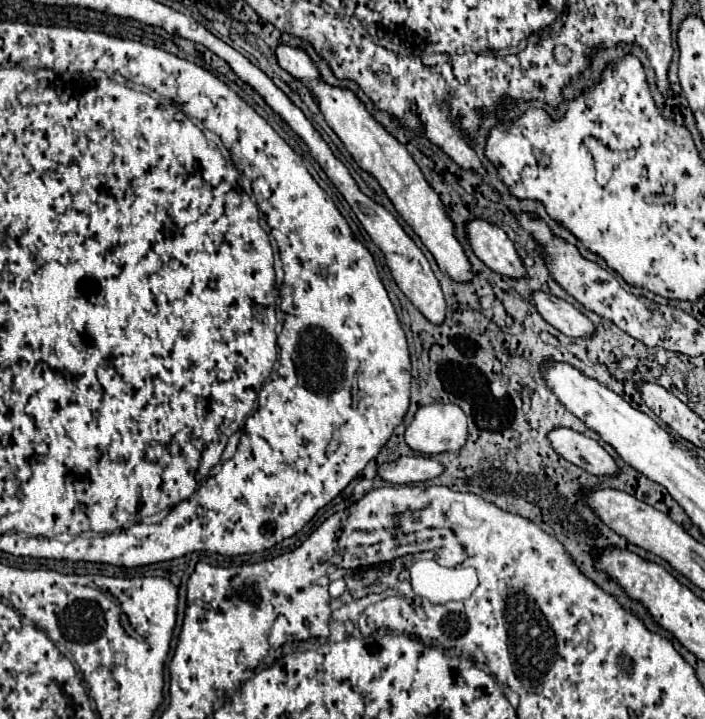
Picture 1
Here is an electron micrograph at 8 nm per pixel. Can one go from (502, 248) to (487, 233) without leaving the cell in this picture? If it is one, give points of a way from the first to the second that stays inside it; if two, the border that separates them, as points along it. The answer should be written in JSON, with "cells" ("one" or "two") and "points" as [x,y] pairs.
{"cells":"one","points":[[496,239]]}

